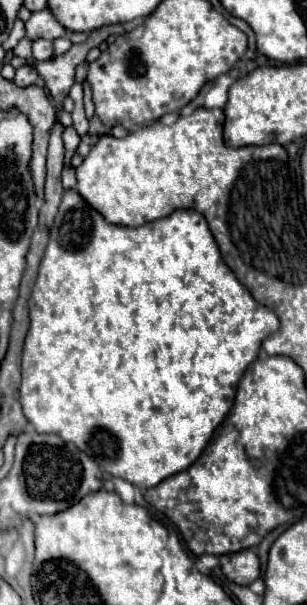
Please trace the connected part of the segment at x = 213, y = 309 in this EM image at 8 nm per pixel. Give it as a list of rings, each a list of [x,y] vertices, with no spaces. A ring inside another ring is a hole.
[[[76,190],[64,192],[28,306],[32,324],[24,342],[20,386],[20,404],[24,416],[28,418],[28,422],[34,424],[38,434],[58,434],[62,440],[72,442],[76,448],[82,448],[82,452],[94,458],[100,468],[104,468],[112,476],[124,478],[140,488],[142,493],[137,496],[137,505],[145,508],[150,505],[143,497],[144,491],[156,486],[164,478],[186,470],[202,454],[212,432],[230,412],[238,380],[242,378],[248,364],[258,358],[262,340],[268,336],[268,332],[276,332],[280,326],[278,316],[266,306],[258,304],[250,296],[250,292],[236,280],[234,272],[224,264],[220,250],[208,230],[208,222],[202,214],[194,212],[192,208],[176,210],[166,218],[142,224],[138,228],[126,228],[108,224],[94,208],[84,202],[84,198]]]

